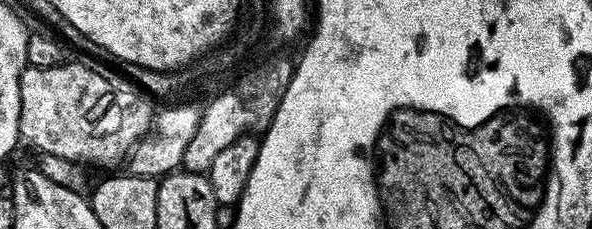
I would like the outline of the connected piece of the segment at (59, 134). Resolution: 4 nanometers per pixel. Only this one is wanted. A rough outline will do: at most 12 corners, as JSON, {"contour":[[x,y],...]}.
{"contour":[[76,62],[27,66],[21,140],[81,166],[122,163],[148,95]]}

